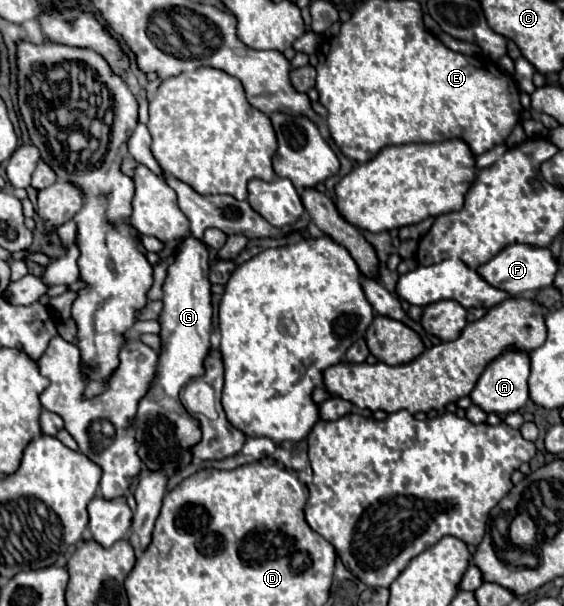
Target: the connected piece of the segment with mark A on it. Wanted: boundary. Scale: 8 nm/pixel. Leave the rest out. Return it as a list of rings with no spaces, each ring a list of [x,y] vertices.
[[[508,350],[498,356],[494,362],[486,366],[482,376],[478,378],[474,390],[470,392],[472,404],[480,406],[484,412],[494,414],[508,414],[520,410],[528,402],[528,374],[530,374],[530,358],[526,352]]]

